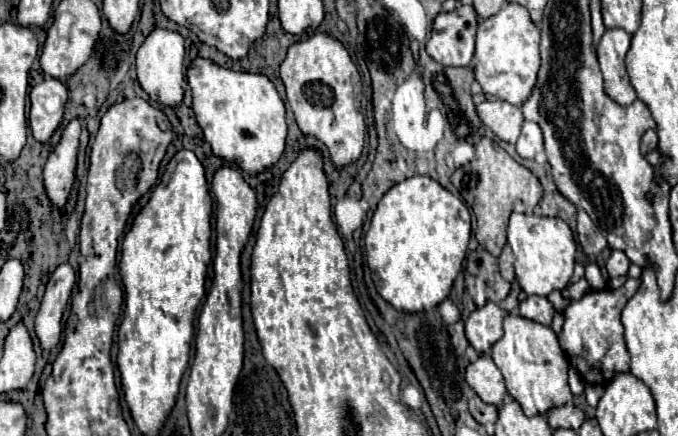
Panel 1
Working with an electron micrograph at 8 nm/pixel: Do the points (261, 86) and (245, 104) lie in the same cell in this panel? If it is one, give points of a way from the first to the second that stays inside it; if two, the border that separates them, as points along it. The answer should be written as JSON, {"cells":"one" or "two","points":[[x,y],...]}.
{"cells":"one","points":[[254,96]]}

